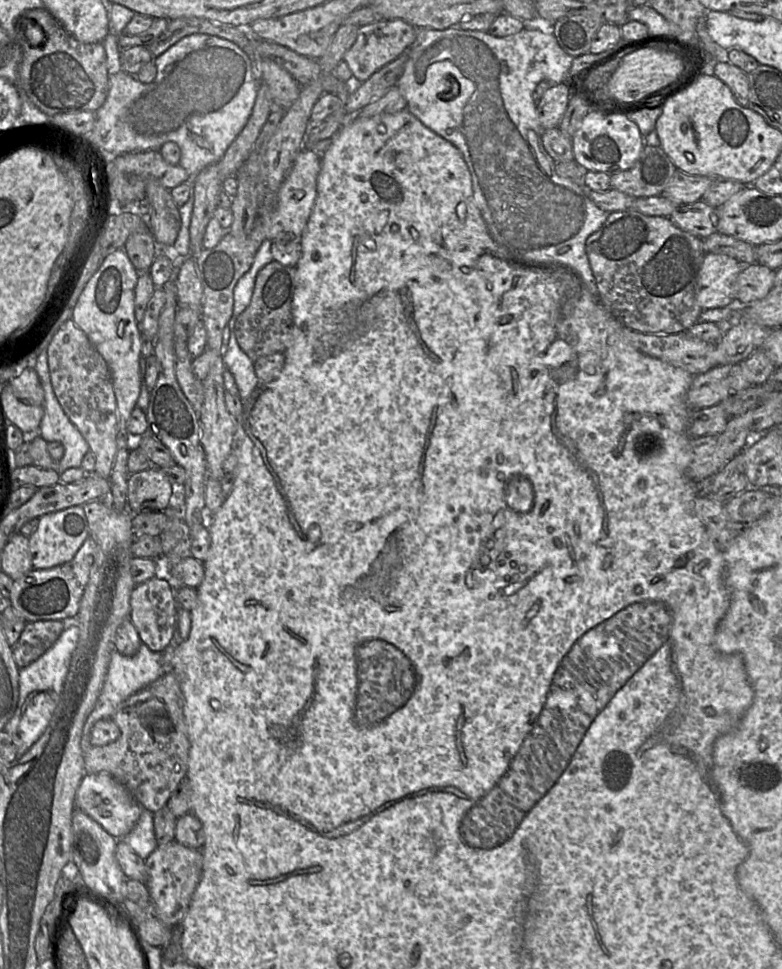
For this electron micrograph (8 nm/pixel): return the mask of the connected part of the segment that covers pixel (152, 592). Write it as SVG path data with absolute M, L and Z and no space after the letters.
M164 572L137 585L131 594L129 619L137 629L141 641L152 651L164 652L174 642L177 611L174 584Z

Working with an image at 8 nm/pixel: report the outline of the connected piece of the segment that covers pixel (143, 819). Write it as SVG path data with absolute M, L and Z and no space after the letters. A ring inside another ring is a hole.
M142 808L139 820L121 840L128 844L143 860L158 846L153 824L154 813Z

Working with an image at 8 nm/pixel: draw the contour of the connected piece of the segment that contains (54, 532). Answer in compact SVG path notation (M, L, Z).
M72 506L41 516L37 528L28 538L33 569L49 569L69 562L88 536L89 527L82 506Z

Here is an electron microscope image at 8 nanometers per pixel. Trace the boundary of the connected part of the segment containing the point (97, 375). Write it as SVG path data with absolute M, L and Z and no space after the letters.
M72 319L67 320L54 335L47 348L47 355L55 396L93 452L96 459L94 473L109 479L119 446L116 398L109 367Z

